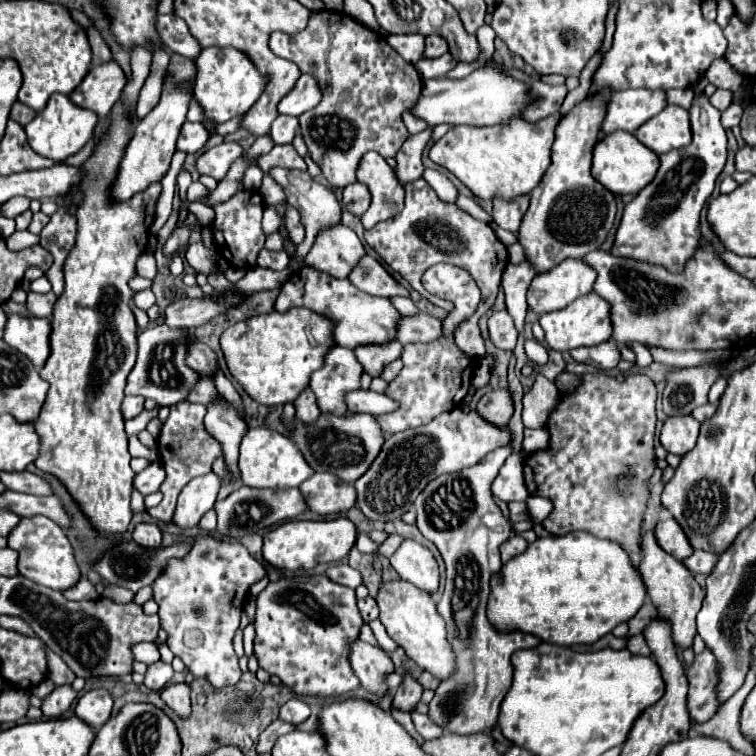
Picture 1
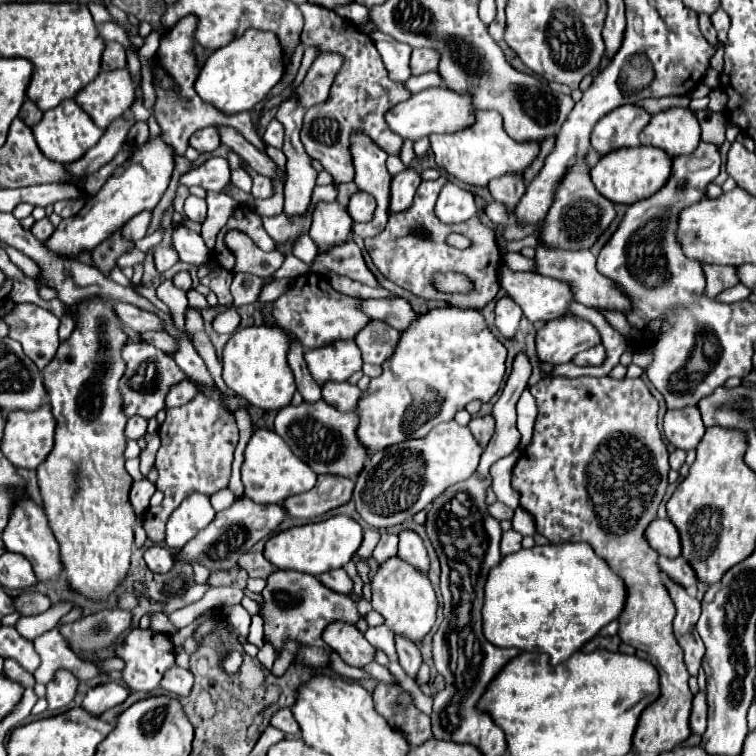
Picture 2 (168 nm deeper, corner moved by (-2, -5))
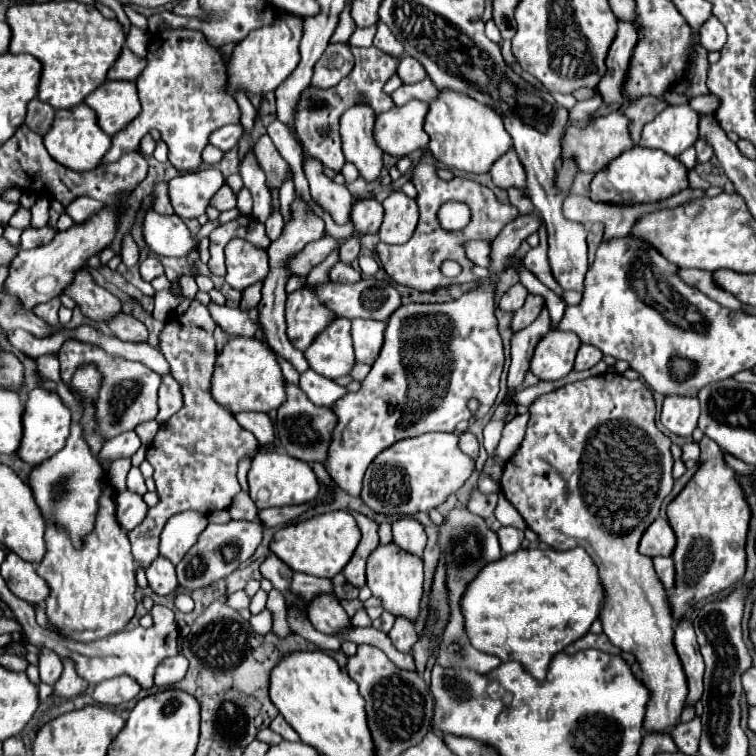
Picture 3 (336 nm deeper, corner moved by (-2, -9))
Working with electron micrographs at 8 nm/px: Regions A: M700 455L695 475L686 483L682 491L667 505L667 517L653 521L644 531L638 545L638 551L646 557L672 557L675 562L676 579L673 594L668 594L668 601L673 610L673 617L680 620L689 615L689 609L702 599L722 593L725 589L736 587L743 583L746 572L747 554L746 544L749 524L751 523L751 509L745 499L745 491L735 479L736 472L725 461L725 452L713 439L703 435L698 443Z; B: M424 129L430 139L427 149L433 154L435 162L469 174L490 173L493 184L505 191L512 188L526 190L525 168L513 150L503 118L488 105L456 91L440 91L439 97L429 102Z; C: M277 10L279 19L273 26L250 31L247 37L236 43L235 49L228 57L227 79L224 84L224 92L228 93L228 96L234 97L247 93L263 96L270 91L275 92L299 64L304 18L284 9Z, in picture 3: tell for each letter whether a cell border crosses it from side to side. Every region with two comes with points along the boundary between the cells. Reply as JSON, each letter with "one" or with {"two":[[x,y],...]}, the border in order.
{"A":{"two":[[666,517],[675,536],[675,544],[670,556]]},"B":{"two":[[512,149],[503,154],[490,167],[490,172]]},"C":"one"}

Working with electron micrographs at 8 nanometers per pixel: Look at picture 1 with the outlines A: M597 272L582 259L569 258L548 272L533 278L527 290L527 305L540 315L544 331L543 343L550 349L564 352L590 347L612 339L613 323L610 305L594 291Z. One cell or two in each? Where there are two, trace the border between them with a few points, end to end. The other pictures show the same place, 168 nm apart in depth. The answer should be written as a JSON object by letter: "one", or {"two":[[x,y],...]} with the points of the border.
{"A":{"two":[[593,291],[588,291],[576,297],[559,309],[540,315]]}}

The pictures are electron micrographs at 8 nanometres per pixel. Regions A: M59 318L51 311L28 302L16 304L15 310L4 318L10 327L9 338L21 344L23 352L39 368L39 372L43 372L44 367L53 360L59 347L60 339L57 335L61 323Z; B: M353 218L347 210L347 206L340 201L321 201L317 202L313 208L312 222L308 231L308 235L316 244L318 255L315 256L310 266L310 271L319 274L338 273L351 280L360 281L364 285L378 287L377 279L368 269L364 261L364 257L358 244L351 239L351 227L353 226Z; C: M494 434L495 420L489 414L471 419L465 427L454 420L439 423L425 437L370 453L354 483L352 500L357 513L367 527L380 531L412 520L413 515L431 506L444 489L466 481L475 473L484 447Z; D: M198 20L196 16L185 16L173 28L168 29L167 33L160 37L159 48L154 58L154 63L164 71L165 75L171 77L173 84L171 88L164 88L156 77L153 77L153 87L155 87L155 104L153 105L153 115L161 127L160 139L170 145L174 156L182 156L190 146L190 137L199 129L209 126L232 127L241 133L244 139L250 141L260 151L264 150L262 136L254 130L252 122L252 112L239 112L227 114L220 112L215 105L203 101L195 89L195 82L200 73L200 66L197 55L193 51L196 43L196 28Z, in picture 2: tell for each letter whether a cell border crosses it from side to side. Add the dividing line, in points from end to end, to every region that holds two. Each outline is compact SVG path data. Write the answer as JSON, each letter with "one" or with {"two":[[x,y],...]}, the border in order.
{"A":"one","B":{"two":[[350,239],[344,243],[336,244],[328,251],[318,254]]},"C":{"two":[[465,426],[474,437],[483,448]]},"D":"one"}

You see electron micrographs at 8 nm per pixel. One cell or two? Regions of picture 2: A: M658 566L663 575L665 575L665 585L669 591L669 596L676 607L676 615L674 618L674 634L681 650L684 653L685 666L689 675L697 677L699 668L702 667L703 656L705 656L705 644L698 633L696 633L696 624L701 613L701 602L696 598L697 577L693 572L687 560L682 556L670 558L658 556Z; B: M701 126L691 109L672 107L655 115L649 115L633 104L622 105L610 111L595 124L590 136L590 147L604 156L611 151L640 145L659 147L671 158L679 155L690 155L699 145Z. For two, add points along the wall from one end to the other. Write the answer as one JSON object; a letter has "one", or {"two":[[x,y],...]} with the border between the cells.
{"A":{"two":[[665,579],[674,581],[690,595],[695,596]]},"B":{"two":[[651,115],[639,134],[640,144]]}}

